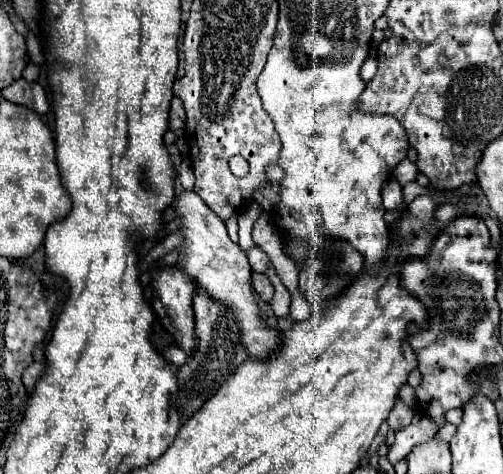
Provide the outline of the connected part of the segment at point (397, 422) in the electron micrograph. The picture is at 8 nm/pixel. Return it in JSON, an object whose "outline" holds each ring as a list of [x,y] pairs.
{"outline":[[[397,398],[393,410],[389,412],[389,418],[387,418],[389,428],[391,428],[391,430],[399,430],[399,428],[409,426],[411,420],[413,420],[413,416],[415,416],[413,408],[409,408],[401,398]]]}

